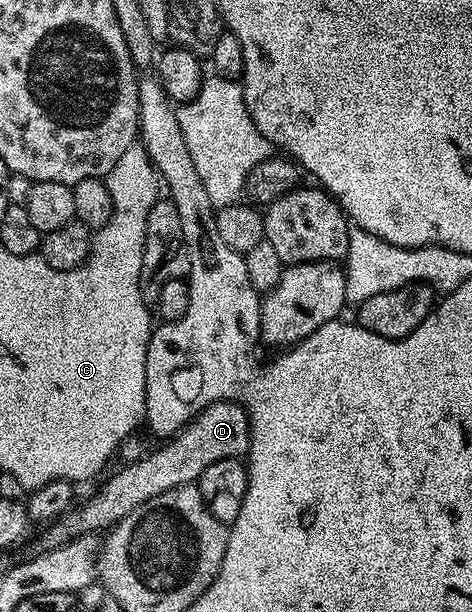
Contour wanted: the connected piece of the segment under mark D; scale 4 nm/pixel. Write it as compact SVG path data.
M213 400L205 407L184 431L179 430L173 437L167 438L163 447L120 468L87 503L79 502L61 519L49 524L45 528L45 546L59 547L94 531L105 533L121 519L128 517L132 509L144 505L144 501L160 497L160 493L168 493L168 489L195 484L200 473L213 462L245 456L250 450L250 419L246 408L234 400Z

